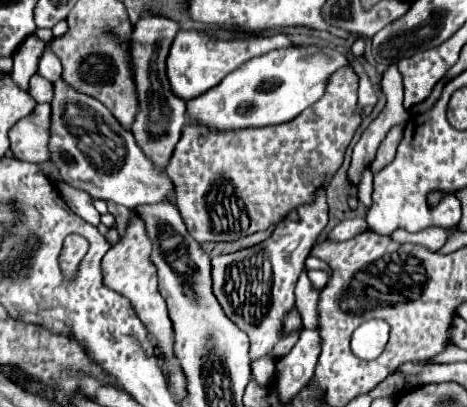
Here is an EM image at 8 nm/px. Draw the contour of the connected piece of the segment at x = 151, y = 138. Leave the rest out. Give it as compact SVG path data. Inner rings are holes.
M142 16L132 32L132 60L134 60L134 80L138 92L138 114L132 124L132 134L136 142L144 150L144 154L160 168L168 164L168 156L172 156L172 148L180 140L180 132L186 124L186 102L172 96L168 90L168 78L164 72L164 60L168 56L168 48L178 32L178 24L158 16Z

